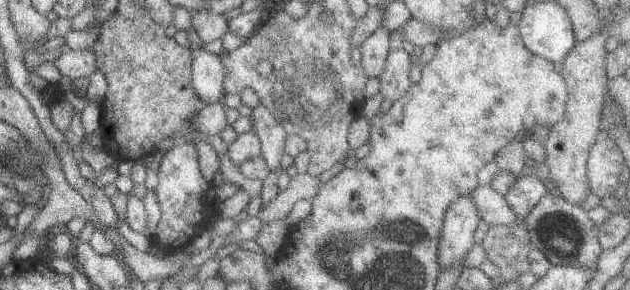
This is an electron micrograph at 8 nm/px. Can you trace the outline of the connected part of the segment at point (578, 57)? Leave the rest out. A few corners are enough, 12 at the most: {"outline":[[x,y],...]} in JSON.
{"outline":[[605,34],[560,61],[562,119],[543,143],[548,182],[569,201],[589,193],[601,135]]}

